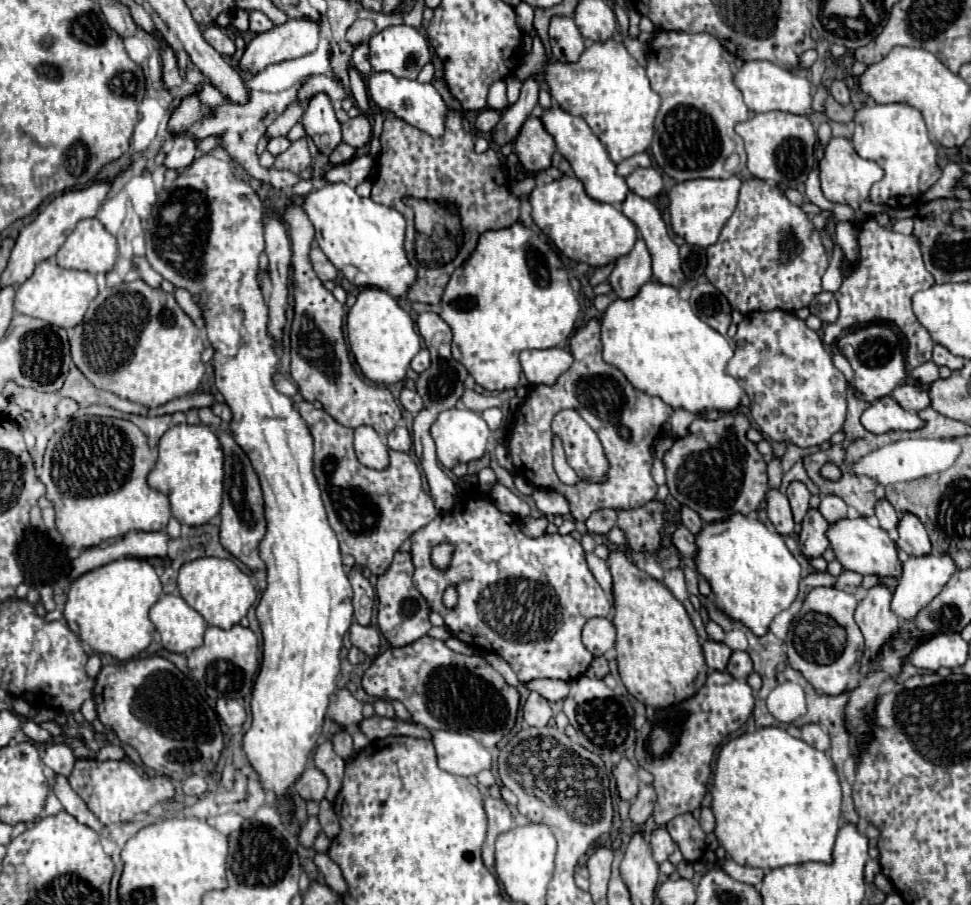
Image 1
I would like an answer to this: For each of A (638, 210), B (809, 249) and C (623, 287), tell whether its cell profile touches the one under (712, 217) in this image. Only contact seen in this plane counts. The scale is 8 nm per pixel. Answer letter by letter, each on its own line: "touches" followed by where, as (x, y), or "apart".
A: touches (668, 226)
B: touches (729, 216)
C: apart

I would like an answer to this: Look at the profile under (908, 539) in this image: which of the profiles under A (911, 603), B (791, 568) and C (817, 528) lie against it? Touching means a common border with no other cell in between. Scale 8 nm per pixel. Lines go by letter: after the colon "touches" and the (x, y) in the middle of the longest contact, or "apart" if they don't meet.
A: touches (917, 555)
B: apart
C: apart

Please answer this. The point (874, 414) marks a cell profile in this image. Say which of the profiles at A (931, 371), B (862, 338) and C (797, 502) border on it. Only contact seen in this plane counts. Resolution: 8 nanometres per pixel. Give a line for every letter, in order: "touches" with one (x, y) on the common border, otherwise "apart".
A: apart
B: touches (880, 398)
C: apart

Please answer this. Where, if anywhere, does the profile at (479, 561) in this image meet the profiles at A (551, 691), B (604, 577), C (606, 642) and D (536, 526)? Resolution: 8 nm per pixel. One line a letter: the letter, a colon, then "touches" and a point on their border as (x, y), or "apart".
A: touches (545, 677)
B: touches (595, 578)
C: touches (581, 632)
D: touches (525, 532)

